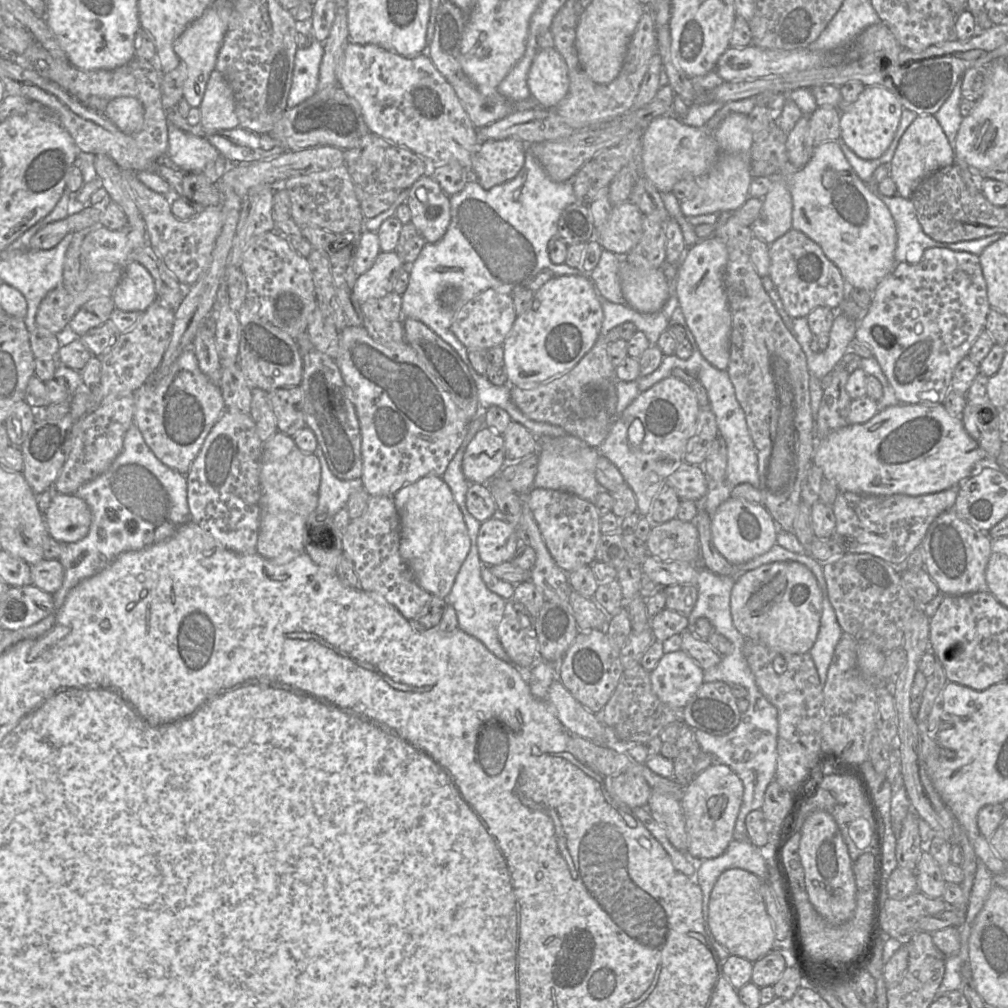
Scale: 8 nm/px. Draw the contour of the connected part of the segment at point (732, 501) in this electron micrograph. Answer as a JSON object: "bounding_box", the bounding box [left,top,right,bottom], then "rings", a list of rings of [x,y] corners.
{"bounding_box":[711,497,778,565],"rings":[[[730,497],[711,516],[713,543],[732,565],[739,565],[768,552],[776,544],[778,526],[762,503]]]}

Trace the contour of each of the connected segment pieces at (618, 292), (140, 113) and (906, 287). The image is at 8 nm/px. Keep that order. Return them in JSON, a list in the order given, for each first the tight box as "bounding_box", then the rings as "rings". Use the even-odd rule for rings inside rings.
[{"bounding_box":[588,249,625,304],"rings":[[[603,249],[598,264],[588,275],[603,298],[625,304],[619,280],[620,259],[617,254]]]},{"bounding_box":[103,97,144,133],"rings":[[[118,97],[111,100],[103,114],[123,133],[138,133],[144,123],[144,108],[134,97]]]},{"bounding_box":[855,248,989,406],"rings":[[[928,248],[920,262],[898,263],[882,279],[873,292],[871,305],[859,320],[855,339],[869,346],[899,403],[938,406],[943,404],[951,390],[953,373],[958,363],[968,356],[973,342],[985,329],[989,309],[979,256],[948,248]],[[874,329],[879,338],[890,335],[894,342],[890,346],[881,345],[874,337]]]}]

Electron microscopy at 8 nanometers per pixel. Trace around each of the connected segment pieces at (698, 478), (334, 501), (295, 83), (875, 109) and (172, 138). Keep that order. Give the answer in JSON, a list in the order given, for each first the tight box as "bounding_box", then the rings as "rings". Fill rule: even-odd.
[{"bounding_box":[665,462,709,501],"rings":[[[686,462],[667,477],[665,484],[674,489],[680,500],[702,501],[709,490],[709,479],[703,467]]]},{"bounding_box":[313,447,363,516],"rings":[[[321,447],[313,452],[320,462],[319,499],[314,514],[327,514],[335,516],[337,512],[346,507],[352,492],[363,486],[361,478],[341,480],[335,477],[329,469]]]},{"bounding_box":[287,39,324,109],"rings":[[[316,39],[308,48],[297,48],[287,109],[301,104],[316,93],[323,53],[324,43]]]},{"bounding_box":[840,85,904,158],"rings":[[[882,85],[867,86],[858,99],[841,111],[840,137],[860,158],[881,157],[892,143],[900,124],[904,107],[898,98]]]},{"bounding_box":[167,122,220,173],"rings":[[[170,122],[167,124],[167,132],[167,155],[174,167],[183,172],[202,173],[209,162],[220,156],[201,132],[186,132]]]}]

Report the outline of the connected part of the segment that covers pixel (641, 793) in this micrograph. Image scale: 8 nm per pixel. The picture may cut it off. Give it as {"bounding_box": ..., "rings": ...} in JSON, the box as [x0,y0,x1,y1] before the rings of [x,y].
{"bounding_box":[604,773,652,809],"rings":[[[633,773],[604,777],[604,784],[613,798],[632,809],[646,806],[652,793],[645,779]]]}

